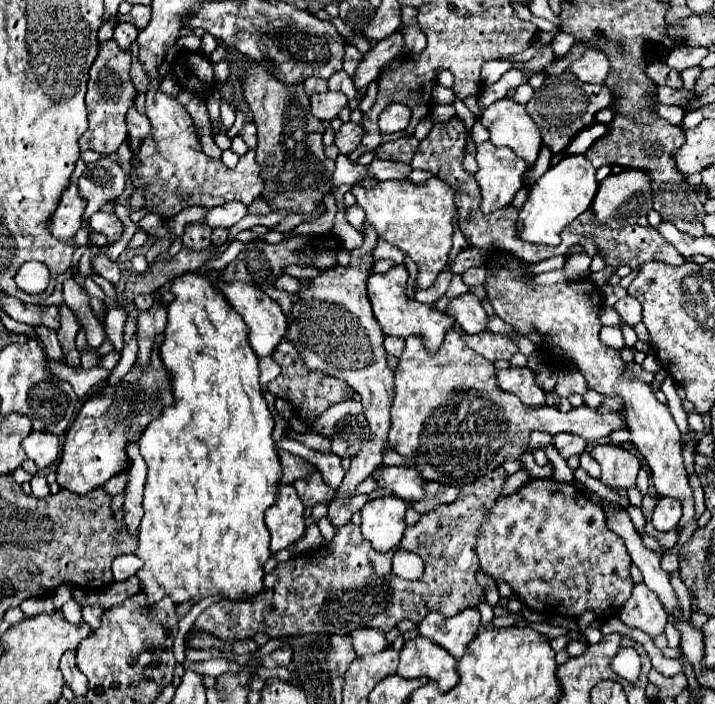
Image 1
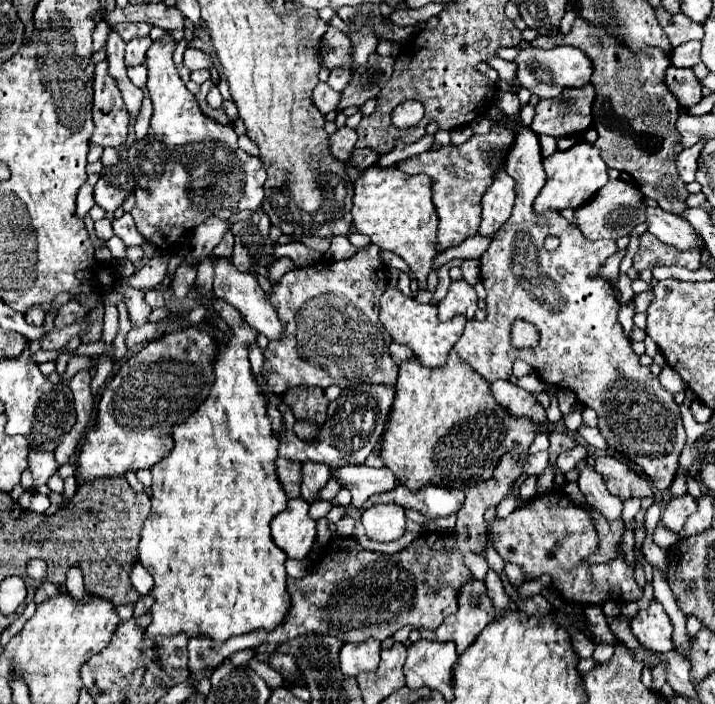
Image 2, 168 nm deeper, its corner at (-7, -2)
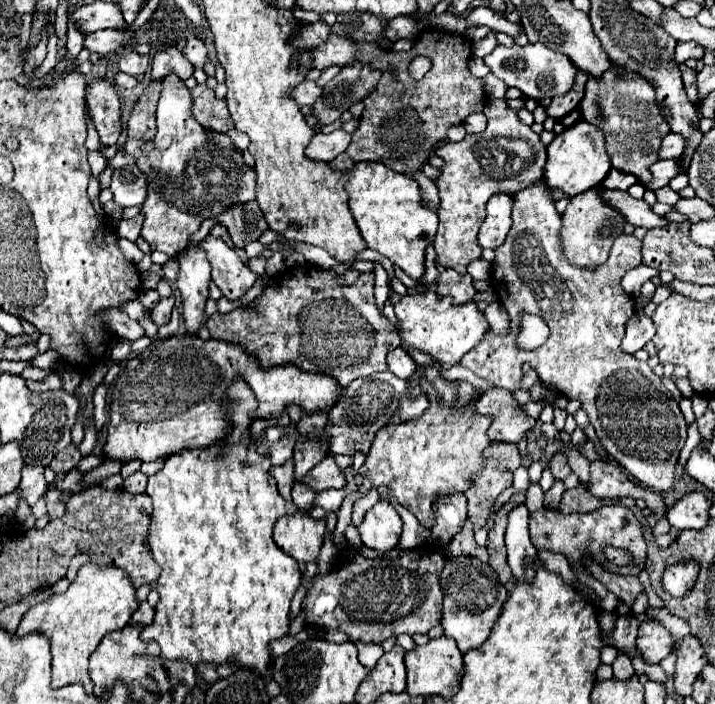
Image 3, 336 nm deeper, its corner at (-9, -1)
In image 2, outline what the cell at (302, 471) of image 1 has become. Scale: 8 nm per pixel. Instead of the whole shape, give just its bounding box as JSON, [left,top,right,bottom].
[277,459,303,499]

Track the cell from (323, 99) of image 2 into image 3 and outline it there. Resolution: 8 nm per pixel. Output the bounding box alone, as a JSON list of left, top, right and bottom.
[289,82,321,106]

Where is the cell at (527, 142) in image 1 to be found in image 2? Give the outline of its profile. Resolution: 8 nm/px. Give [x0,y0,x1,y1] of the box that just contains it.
[453,127,687,487]

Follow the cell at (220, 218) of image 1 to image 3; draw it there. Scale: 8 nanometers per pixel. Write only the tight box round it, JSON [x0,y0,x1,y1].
[177,246,211,334]

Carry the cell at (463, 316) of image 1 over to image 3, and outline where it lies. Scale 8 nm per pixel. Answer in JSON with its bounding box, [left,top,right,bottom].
[437,264,475,304]

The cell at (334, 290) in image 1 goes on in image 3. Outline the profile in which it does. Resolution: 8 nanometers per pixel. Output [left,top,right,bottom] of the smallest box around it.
[205,264,401,386]

